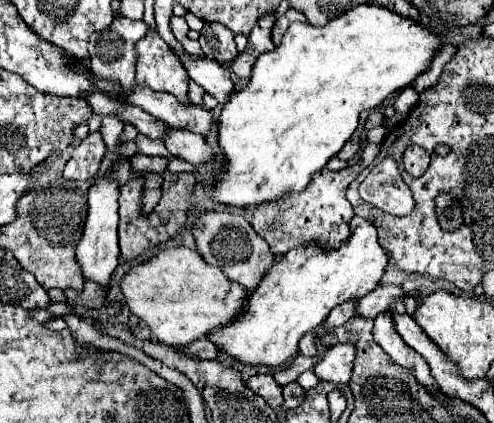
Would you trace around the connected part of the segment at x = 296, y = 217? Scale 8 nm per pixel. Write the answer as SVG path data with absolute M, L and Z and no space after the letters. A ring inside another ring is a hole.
M368 143L362 149L362 155L356 163L348 165L342 171L330 171L330 169L320 169L318 173L312 175L308 187L300 193L286 193L280 201L270 201L268 205L258 205L252 213L252 227L254 231L268 241L272 251L276 255L284 255L286 251L308 243L308 241L318 241L322 247L328 249L338 249L342 241L350 237L350 219L354 217L352 205L346 199L346 189L356 179L380 153L380 145Z

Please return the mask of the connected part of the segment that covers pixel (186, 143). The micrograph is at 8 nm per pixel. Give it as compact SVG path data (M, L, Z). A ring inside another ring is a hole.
M170 129L164 137L164 145L170 155L188 161L194 167L202 167L214 159L212 147L206 143L204 137L184 129Z

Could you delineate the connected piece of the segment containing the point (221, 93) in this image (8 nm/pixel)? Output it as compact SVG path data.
M188 53L178 55L182 65L186 67L190 79L194 79L208 95L212 95L218 103L226 103L234 93L234 83L230 79L228 69L224 69L214 59L192 59Z

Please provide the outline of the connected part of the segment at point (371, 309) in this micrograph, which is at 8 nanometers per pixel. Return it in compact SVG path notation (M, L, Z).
M378 285L372 293L364 295L358 305L356 305L356 313L374 319L380 311L392 309L398 301L406 299L410 293L406 293L402 287L398 285Z

